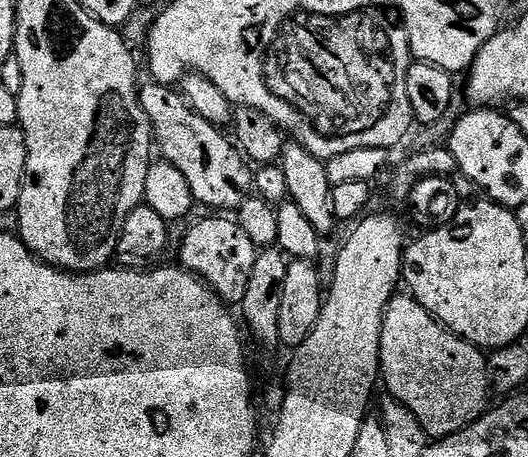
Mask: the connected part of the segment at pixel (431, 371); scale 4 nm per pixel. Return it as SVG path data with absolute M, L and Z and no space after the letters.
M407 293L396 294L387 307L379 342L379 369L382 386L387 386L386 394L407 406L424 427L425 434L435 441L456 435L481 418L489 407L487 398L493 395L488 356L469 340L448 331Z

